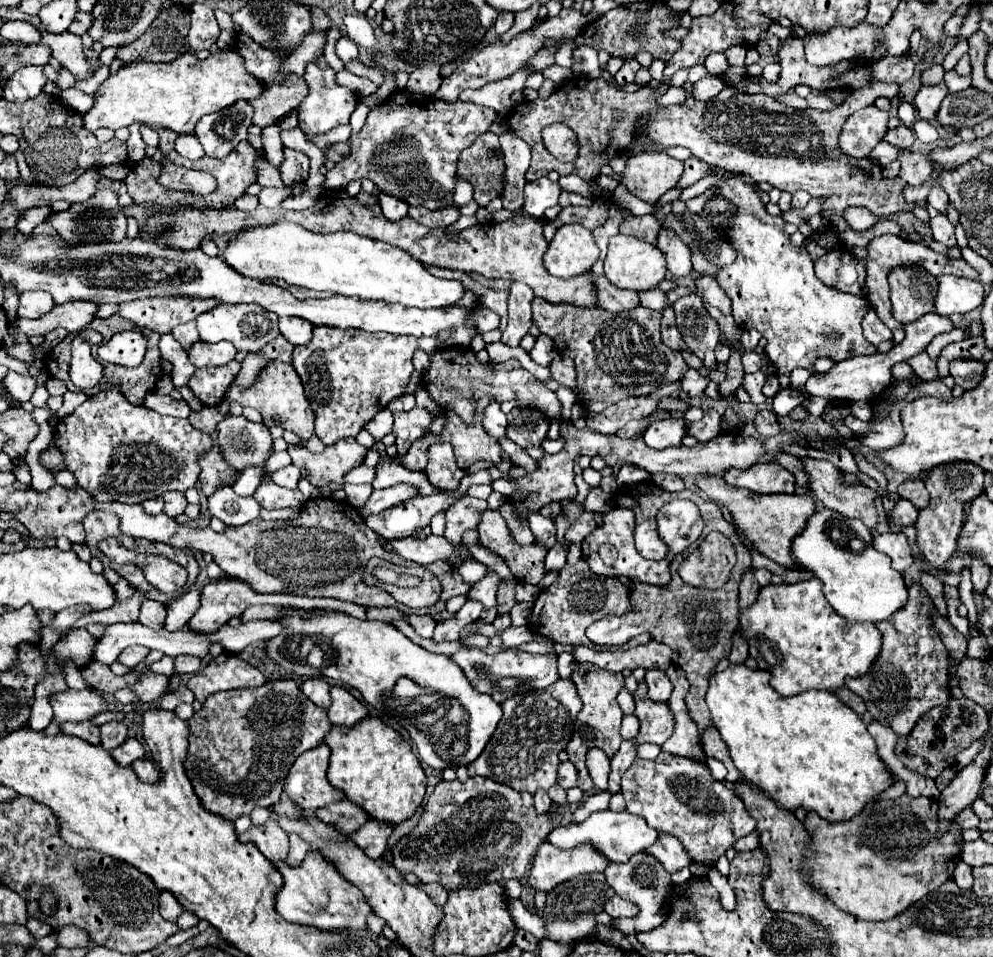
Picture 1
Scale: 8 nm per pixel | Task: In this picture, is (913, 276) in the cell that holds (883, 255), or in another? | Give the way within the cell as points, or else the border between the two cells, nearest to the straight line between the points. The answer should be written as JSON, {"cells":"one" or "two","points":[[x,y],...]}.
{"cells":"two","points":[[904,327],[892,315],[890,284],[888,281],[890,271],[898,267],[922,266],[922,269],[925,269],[930,275],[936,276]]}

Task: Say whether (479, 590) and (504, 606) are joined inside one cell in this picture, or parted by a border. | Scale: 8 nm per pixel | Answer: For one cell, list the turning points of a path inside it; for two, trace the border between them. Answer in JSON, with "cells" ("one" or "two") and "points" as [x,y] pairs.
{"cells":"two","points":[[497,607],[496,597],[499,585],[503,580]]}

